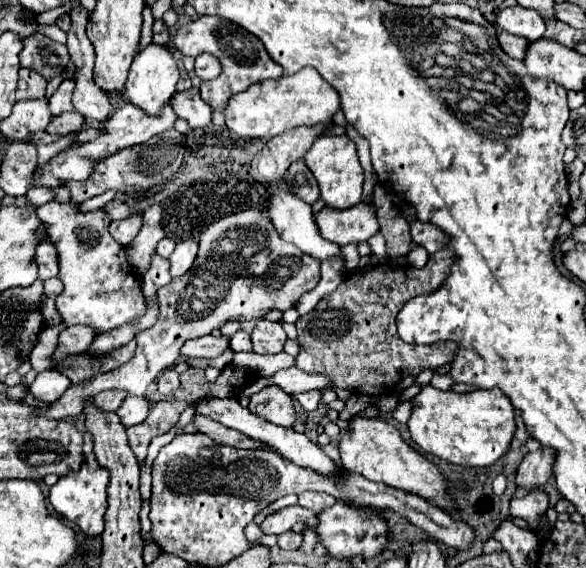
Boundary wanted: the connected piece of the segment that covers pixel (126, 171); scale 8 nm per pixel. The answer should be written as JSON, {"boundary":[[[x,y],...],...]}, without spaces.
{"boundary":[[[167,129],[167,131],[151,137],[143,145],[133,145],[133,149],[121,149],[115,155],[107,157],[105,161],[97,163],[93,175],[87,181],[81,181],[81,183],[69,181],[65,187],[71,191],[71,199],[75,203],[83,203],[107,189],[113,189],[119,193],[147,191],[149,187],[163,185],[165,181],[169,181],[181,167],[183,155],[185,155],[185,135],[175,129]]]}

